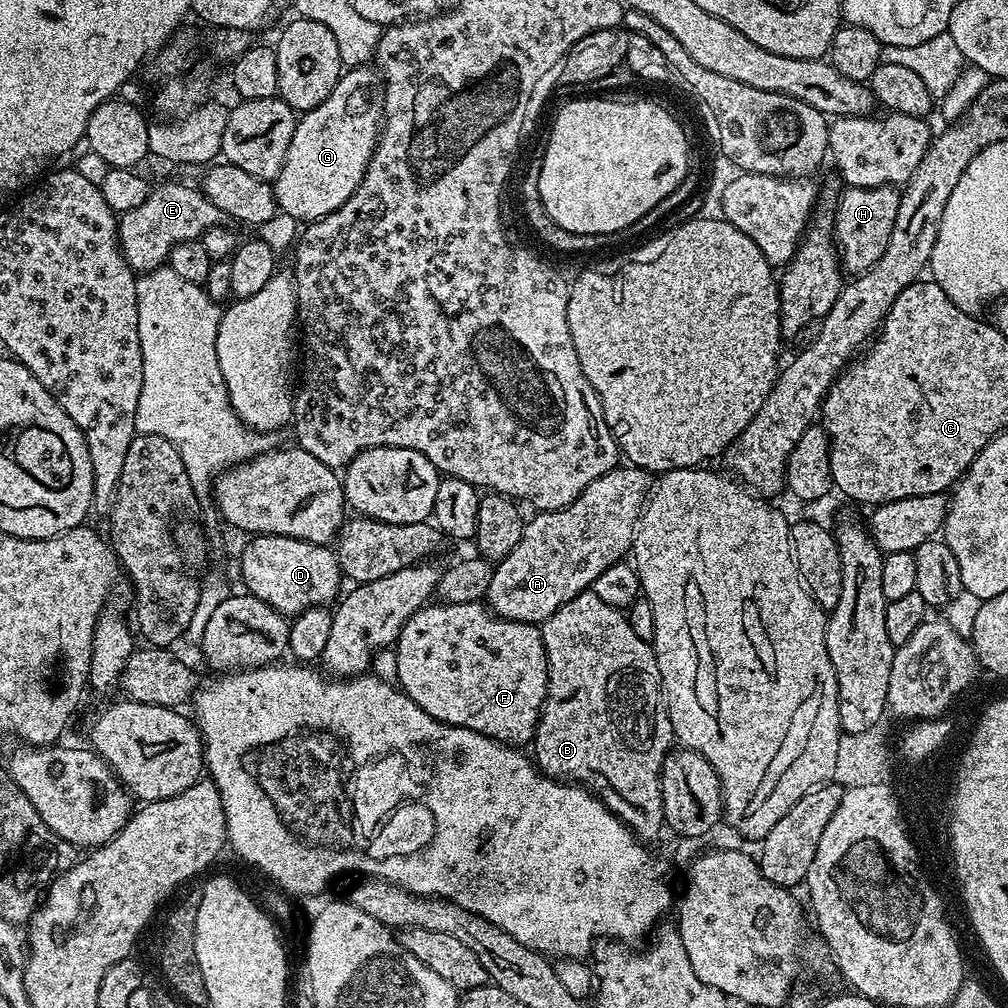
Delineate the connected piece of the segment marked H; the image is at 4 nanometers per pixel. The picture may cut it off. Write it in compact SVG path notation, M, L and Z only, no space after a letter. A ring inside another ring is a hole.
M892 186L886 188L845 187L841 191L840 200L836 203L834 239L845 273L866 272L878 262L878 258L882 258L886 250L886 242L890 242L890 230L894 230L894 218L898 218L899 205L900 192Z

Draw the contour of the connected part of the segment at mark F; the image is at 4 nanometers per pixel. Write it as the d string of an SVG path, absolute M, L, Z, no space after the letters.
M432 602L423 608L419 608L406 622L406 626L400 631L400 637L396 639L394 651L398 658L398 674L396 680L399 687L416 703L430 714L430 718L438 718L447 724L462 726L466 730L474 730L483 736L494 738L500 744L509 746L524 746L531 741L536 734L536 727L540 721L540 711L544 705L544 699L548 693L548 663L546 662L546 650L542 642L542 634L539 627L526 622L514 622L497 618L483 603L474 604L446 604Z

